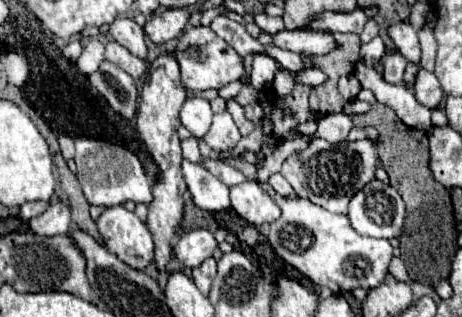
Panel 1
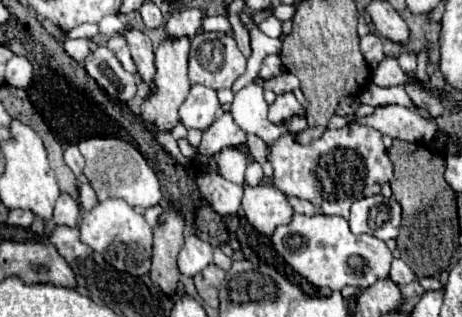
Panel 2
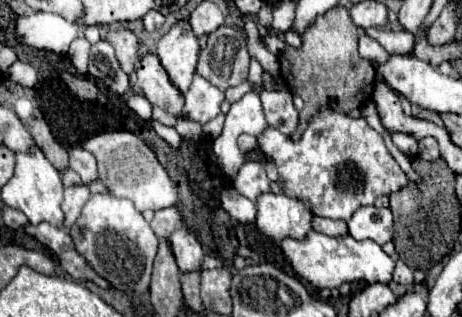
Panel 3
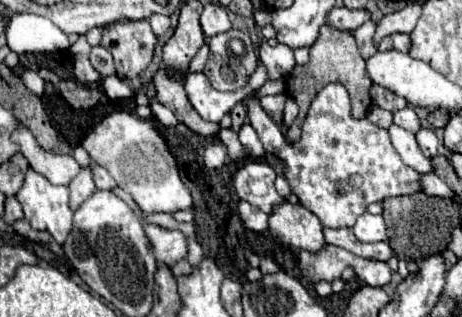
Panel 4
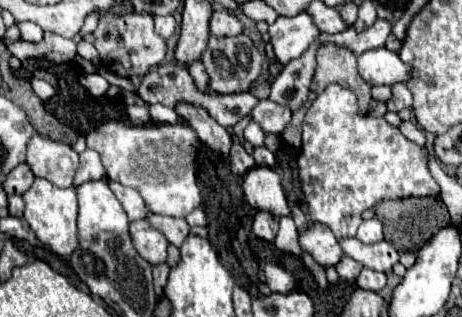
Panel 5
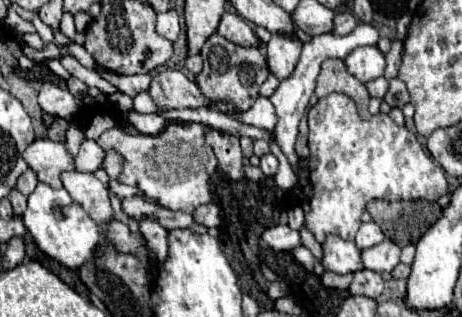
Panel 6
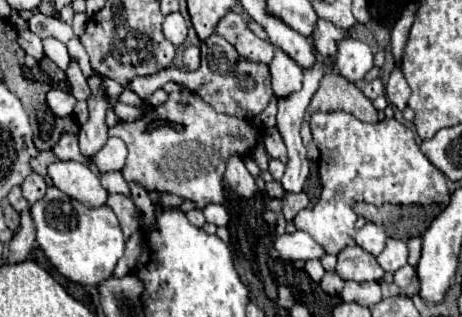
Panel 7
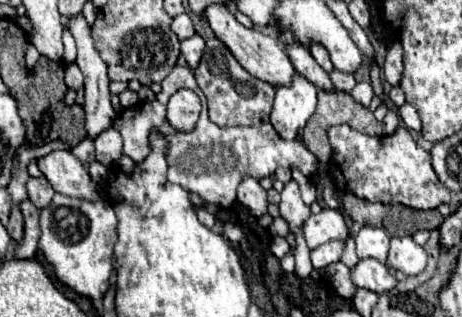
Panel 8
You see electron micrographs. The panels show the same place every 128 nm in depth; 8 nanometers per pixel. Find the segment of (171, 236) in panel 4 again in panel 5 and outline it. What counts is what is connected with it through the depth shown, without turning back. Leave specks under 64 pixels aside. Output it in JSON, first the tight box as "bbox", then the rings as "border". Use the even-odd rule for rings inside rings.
{"bbox":[130,220,168,266],"border":[[[146,220],[130,222],[130,236],[132,236],[132,246],[136,246],[136,252],[144,260],[148,260],[148,264],[156,266],[166,262],[168,240],[158,230],[154,230]]]}

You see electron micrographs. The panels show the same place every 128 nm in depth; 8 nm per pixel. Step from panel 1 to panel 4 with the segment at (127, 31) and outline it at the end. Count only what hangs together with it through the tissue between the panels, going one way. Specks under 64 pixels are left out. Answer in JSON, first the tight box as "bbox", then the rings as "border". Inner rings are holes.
{"bbox":[154,70,220,136],"border":[[[158,70],[154,74],[154,84],[156,84],[156,100],[164,106],[168,106],[178,122],[186,124],[192,132],[200,134],[200,136],[216,136],[220,132],[220,124],[212,124],[212,122],[206,122],[190,104],[188,96],[186,96],[186,90],[182,84],[178,84],[176,80],[168,78],[164,70]]]}

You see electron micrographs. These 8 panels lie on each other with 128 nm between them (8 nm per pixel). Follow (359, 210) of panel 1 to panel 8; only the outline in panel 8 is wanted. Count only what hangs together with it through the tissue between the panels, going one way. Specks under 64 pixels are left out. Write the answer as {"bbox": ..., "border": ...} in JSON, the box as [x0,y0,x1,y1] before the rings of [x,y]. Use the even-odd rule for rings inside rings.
{"bbox":[356,226,390,264],"border":[[[364,226],[356,238],[356,254],[358,258],[374,258],[374,260],[380,260],[382,264],[386,264],[386,258],[388,258],[388,244],[390,244],[390,236],[380,230],[380,228],[370,228],[370,226]]]}

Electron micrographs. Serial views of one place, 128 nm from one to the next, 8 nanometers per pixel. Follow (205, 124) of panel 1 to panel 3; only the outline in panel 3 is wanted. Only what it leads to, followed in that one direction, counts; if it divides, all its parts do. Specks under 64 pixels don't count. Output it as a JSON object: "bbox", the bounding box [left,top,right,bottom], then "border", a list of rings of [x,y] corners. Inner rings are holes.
{"bbox":[184,74,226,124],"border":[[[194,74],[194,80],[184,96],[184,114],[188,120],[198,124],[206,124],[212,118],[216,118],[220,114],[220,104],[226,98],[222,90],[218,90],[198,74]]]}

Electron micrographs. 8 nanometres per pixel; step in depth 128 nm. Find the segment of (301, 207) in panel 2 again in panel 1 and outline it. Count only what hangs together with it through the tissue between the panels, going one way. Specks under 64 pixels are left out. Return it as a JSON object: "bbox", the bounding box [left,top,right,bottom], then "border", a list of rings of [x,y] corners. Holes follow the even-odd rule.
{"bbox":[270,174,298,198],"border":[[[274,174],[274,176],[270,178],[270,186],[272,186],[272,188],[276,190],[276,194],[282,196],[282,198],[298,198],[296,192],[292,192],[292,186],[290,186],[280,174]]]}

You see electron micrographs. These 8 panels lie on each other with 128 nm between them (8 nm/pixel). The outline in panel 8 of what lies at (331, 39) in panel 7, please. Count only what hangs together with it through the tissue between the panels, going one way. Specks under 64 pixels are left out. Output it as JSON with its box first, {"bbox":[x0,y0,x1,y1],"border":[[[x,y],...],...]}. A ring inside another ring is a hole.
{"bbox":[310,44,334,72],"border":[[[312,44],[312,46],[310,46],[310,52],[312,52],[314,60],[316,60],[316,62],[326,70],[326,72],[332,72],[332,70],[334,70],[334,66],[332,66],[332,62],[330,62],[330,56],[328,56],[328,52],[326,52],[322,46]]]}

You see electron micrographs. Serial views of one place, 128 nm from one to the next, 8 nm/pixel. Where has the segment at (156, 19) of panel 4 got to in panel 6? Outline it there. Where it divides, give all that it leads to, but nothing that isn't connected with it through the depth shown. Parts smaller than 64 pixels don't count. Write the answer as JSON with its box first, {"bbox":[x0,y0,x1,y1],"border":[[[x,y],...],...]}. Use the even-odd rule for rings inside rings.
{"bbox":[156,10,180,42],"border":[[[168,10],[164,14],[158,14],[156,32],[162,34],[164,38],[168,38],[170,42],[176,42],[178,34],[180,34],[180,18],[178,18],[176,10]]]}

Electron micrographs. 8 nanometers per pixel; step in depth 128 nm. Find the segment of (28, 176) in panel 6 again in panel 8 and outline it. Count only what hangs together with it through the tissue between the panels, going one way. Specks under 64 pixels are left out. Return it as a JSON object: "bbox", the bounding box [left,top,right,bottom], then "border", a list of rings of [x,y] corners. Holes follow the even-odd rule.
{"bbox":[28,176,54,208],"border":[[[44,176],[40,178],[30,178],[28,180],[28,198],[32,200],[34,206],[38,208],[46,208],[52,202],[54,196],[54,188],[48,184],[48,180]]]}

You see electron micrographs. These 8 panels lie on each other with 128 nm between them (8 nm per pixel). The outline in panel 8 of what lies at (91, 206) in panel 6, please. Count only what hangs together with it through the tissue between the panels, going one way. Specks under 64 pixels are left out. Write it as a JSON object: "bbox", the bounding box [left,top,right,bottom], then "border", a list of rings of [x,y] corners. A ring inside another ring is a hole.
{"bbox":[38,150,100,200],"border":[[[54,150],[38,158],[38,168],[56,192],[72,198],[100,200],[98,186],[90,180],[88,170],[70,150]]]}

